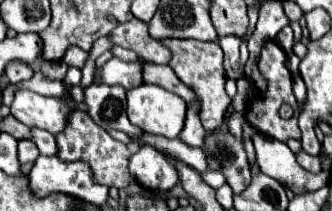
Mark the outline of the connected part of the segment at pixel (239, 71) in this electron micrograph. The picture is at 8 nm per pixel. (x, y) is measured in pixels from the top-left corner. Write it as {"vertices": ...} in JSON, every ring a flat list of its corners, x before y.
{"vertices":[[225,35,225,37,219,37,219,45,225,53,227,77,237,81,244,75,244,71,239,64,241,39,237,35]]}

